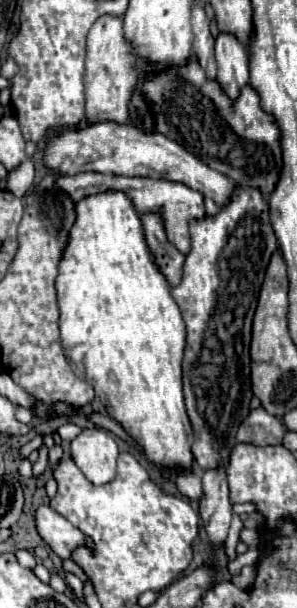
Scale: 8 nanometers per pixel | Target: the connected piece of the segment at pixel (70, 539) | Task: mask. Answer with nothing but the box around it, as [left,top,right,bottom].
[35,506,93,560]

